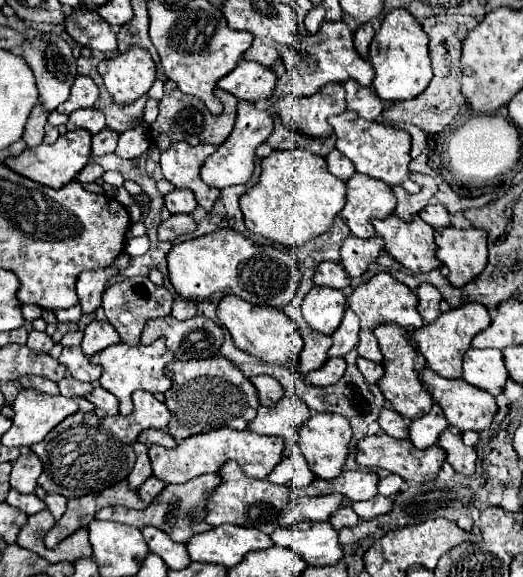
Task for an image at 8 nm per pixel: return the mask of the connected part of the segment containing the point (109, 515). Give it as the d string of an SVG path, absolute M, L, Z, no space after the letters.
M204 474L204 476L188 480L184 484L166 486L164 492L160 492L160 496L156 496L152 500L152 504L144 510L128 510L124 506L108 506L108 508L102 508L100 512L96 512L96 518L98 520L122 522L122 524L130 524L130 526L136 526L136 528L156 526L156 528L164 530L174 542L186 544L192 536L210 530L210 526L204 522L204 518L206 518L206 500L208 500L212 488L218 488L218 486L220 486L220 474Z

